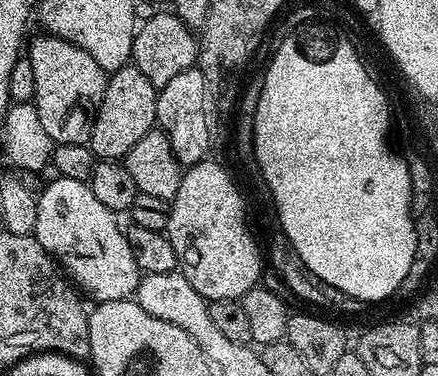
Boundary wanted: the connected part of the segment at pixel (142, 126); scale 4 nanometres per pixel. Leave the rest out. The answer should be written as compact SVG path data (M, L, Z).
M128 64L109 74L88 142L88 149L95 153L95 158L122 161L128 151L136 147L137 141L144 139L144 135L148 135L148 131L155 128L157 98L158 89L148 79L148 75L144 75L144 71L140 71L134 64Z

